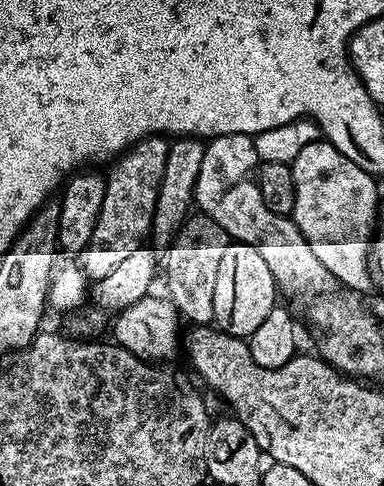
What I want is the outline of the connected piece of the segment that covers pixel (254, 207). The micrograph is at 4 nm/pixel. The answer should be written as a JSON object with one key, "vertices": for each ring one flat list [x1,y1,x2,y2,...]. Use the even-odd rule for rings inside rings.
{"vertices":[[223,134,211,139,205,145,202,156,202,168,198,171,198,184,196,185,195,205,199,213,208,214,228,234,229,239,245,242,254,248,258,248,262,260,270,267,279,293,289,294,292,298,304,298,319,296,329,289,330,275,326,270,326,264,314,256,314,248,306,240,296,223,286,214,279,214,270,208,266,208,266,200,262,200,260,183,256,177,258,167,261,165,260,157,256,151,256,143,250,134]]}

